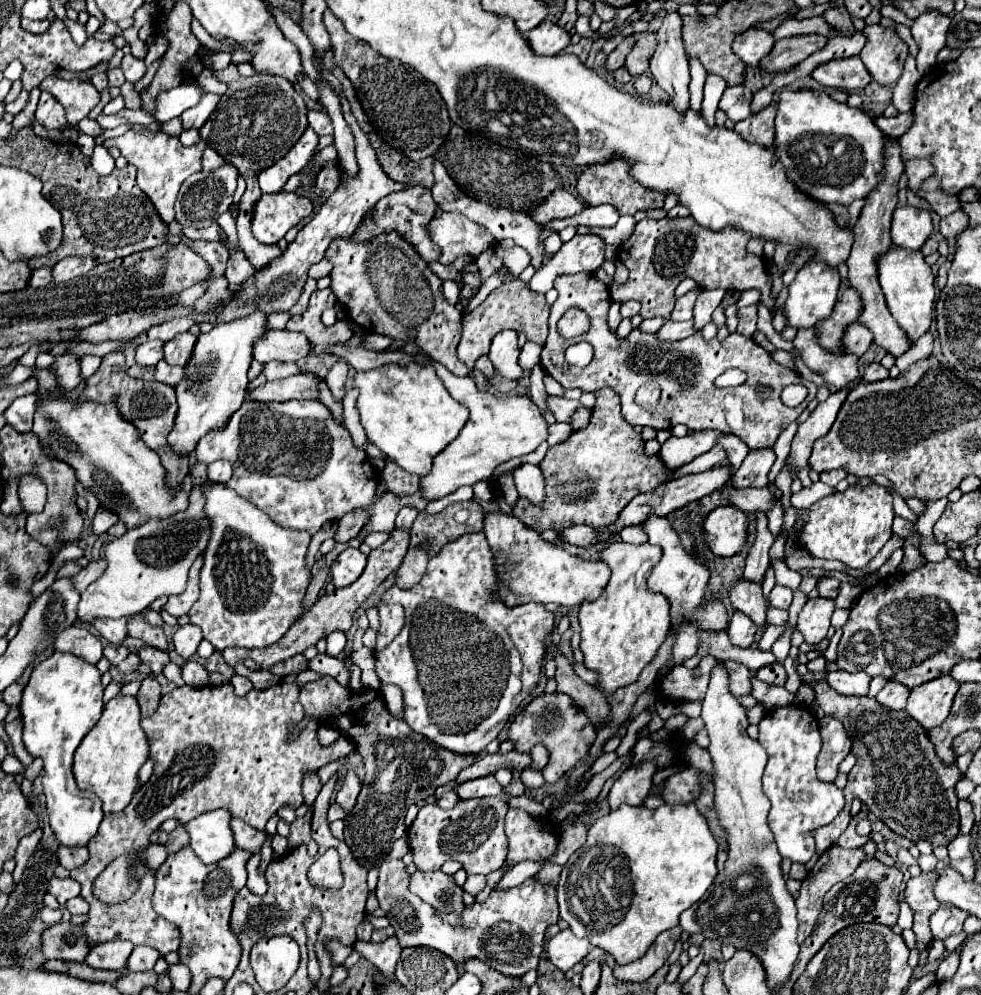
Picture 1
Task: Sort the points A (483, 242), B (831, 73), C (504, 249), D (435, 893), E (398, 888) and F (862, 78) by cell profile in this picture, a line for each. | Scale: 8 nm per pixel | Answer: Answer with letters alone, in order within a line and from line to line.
A
B F
C
D
E

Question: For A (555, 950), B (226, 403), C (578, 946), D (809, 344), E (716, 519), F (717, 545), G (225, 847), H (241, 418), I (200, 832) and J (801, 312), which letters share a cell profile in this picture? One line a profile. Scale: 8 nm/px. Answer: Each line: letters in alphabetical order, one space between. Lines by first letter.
A C
B
D
E F
G I
H
J

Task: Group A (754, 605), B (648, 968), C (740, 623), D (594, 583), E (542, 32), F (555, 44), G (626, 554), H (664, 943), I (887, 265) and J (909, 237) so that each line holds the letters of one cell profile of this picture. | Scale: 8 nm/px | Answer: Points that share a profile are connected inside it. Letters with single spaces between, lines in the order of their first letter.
A
B H
C
D
E F
G
I
J

